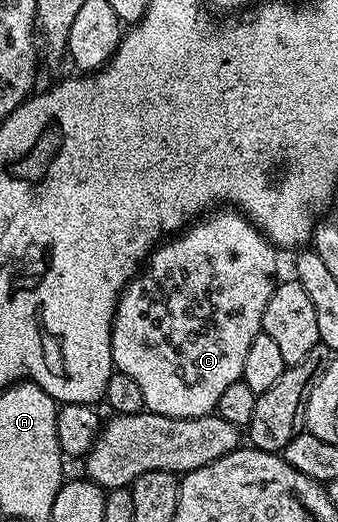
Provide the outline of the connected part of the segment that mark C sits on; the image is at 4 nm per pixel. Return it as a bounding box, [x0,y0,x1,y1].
[111,210,279,420]

